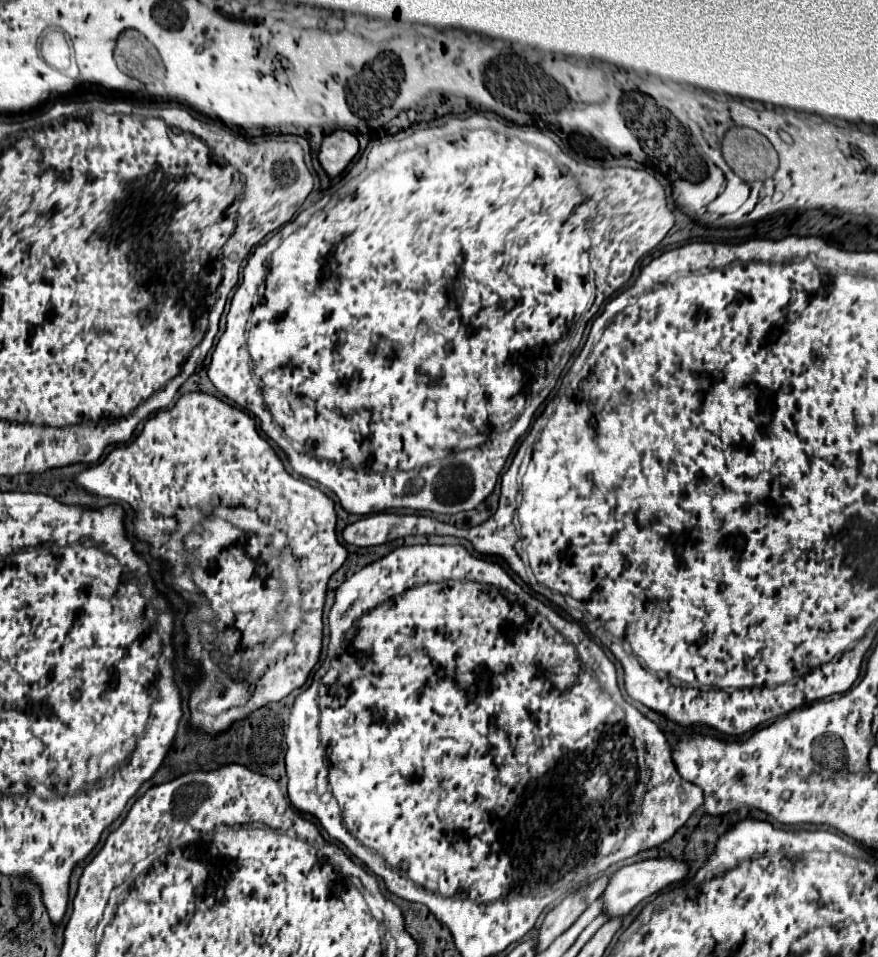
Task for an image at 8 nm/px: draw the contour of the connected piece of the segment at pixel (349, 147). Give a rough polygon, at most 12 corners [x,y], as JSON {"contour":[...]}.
{"contour":[[351,132],[325,136],[319,162],[329,178],[339,176],[359,152]]}

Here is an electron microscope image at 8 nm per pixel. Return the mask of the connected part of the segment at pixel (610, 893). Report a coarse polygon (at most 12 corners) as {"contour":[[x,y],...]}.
{"contour":[[651,858],[623,866],[603,900],[609,918],[685,880],[683,858]]}

